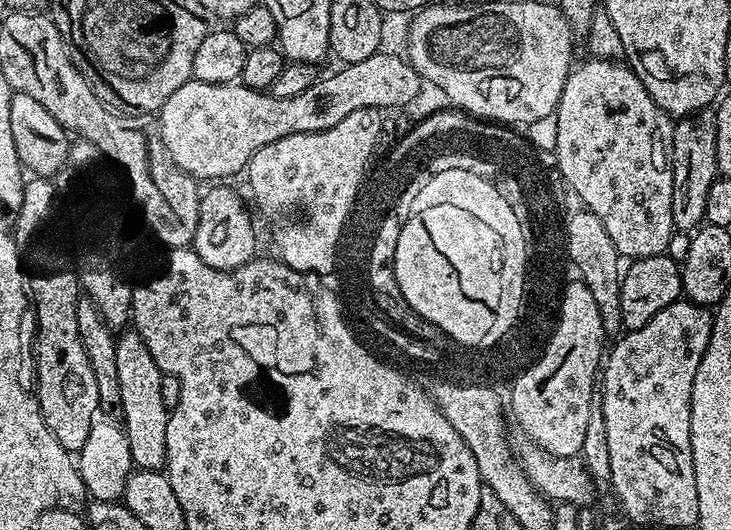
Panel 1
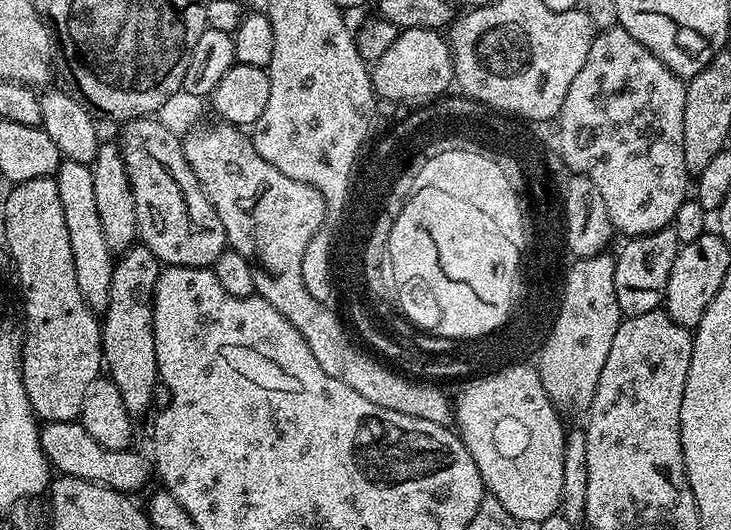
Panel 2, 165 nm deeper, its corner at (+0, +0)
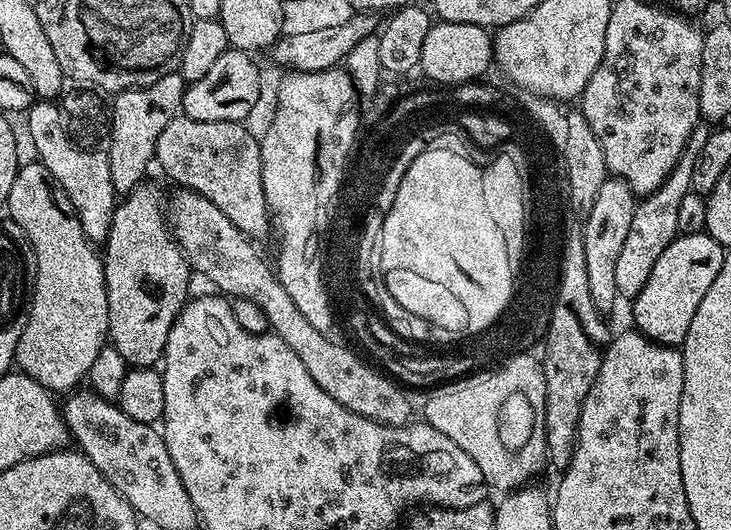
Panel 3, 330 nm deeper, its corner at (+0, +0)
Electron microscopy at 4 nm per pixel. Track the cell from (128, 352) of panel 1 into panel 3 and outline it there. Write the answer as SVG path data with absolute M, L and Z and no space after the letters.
M141 182L127 193L117 203L114 210L114 222L110 222L110 234L107 240L102 245L102 259L104 262L104 281L106 282L106 298L108 299L108 339L111 347L118 350L118 354L122 354L124 363L132 368L150 368L161 363L164 351L166 350L166 338L170 338L170 326L174 326L176 315L184 309L185 304L190 299L188 293L188 276L190 277L190 269L188 260L184 257L184 252L176 245L176 240L172 236L166 219L166 208L162 203L160 204L160 192L154 185L149 182Z

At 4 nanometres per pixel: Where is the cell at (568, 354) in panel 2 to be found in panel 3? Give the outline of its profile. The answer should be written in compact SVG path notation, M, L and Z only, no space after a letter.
M610 178L602 182L602 190L598 190L598 198L594 198L594 206L590 206L590 214L582 220L586 278L590 285L590 298L594 298L594 306L604 314L608 314L608 311L618 303L614 286L616 263L618 253L626 243L626 234L630 231L630 221L634 218L637 203L636 193L630 190L625 180Z

